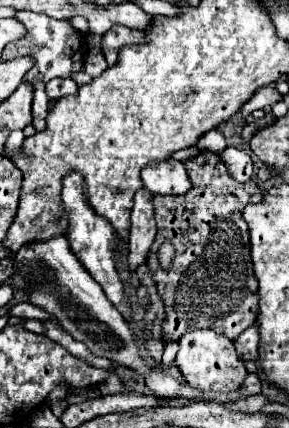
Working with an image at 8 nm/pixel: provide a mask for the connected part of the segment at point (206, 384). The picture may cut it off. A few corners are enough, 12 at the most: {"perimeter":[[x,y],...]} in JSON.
{"perimeter":[[214,330],[180,338],[176,366],[200,392],[234,392],[246,368]]}

